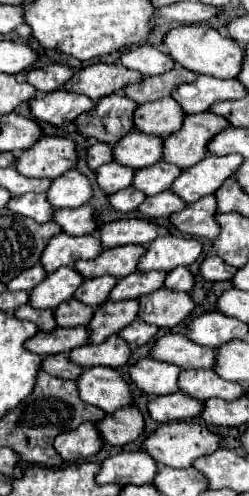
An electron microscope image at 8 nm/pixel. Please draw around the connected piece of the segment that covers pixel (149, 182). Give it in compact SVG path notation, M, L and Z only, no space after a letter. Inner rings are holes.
M158 162L154 166L142 168L136 172L134 176L134 188L142 188L142 192L146 192L148 196L166 192L172 188L174 180L182 174L182 170L170 162ZM148 188L148 190L144 190Z

